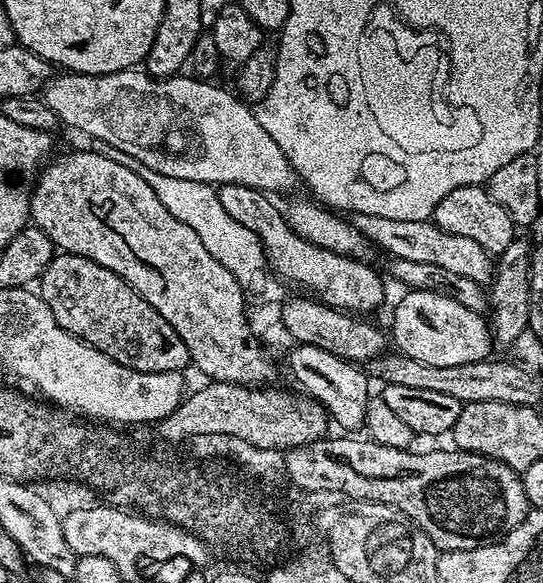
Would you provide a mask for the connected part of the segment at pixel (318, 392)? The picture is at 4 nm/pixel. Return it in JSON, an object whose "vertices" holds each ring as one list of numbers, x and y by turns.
{"vertices":[[301,344,293,347,290,354,290,374,299,382,301,389,316,399,328,415,329,421,339,426,342,432,358,432,365,427,368,404,372,397,371,379,361,365,332,356,324,348,312,348]]}

